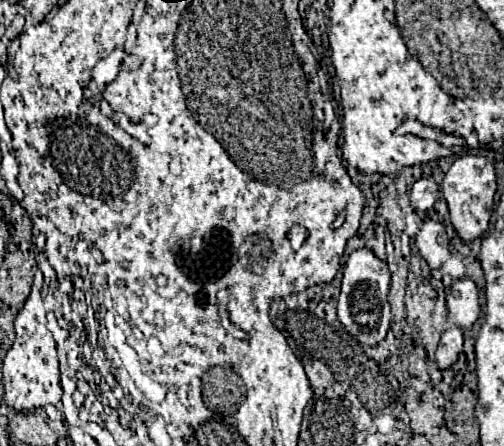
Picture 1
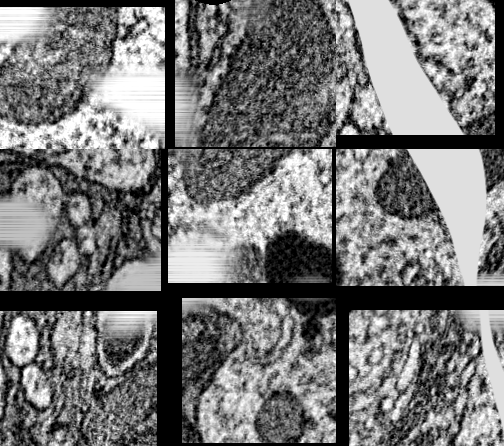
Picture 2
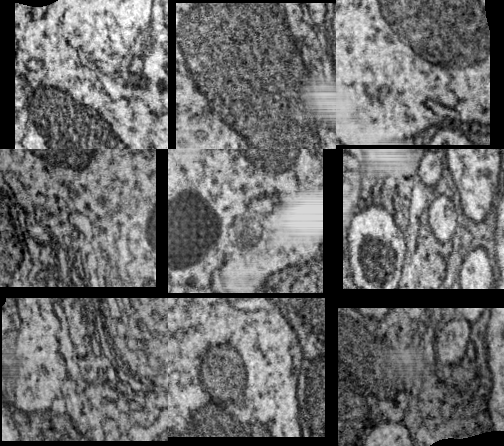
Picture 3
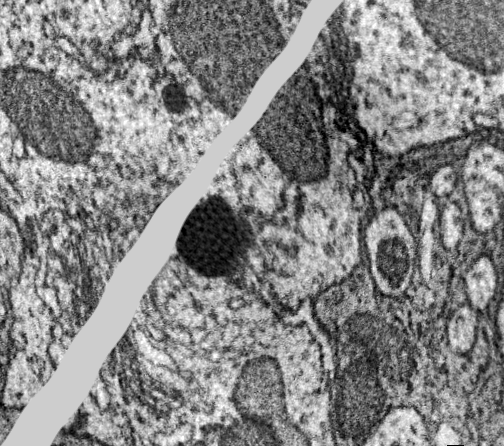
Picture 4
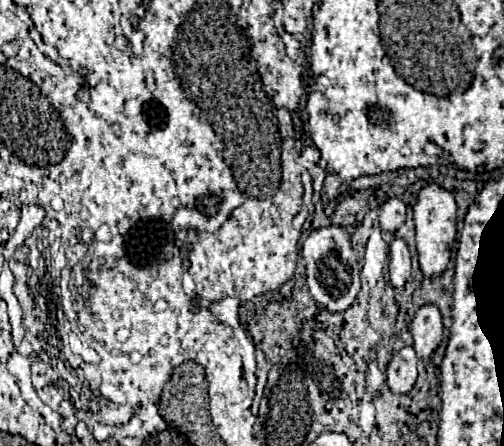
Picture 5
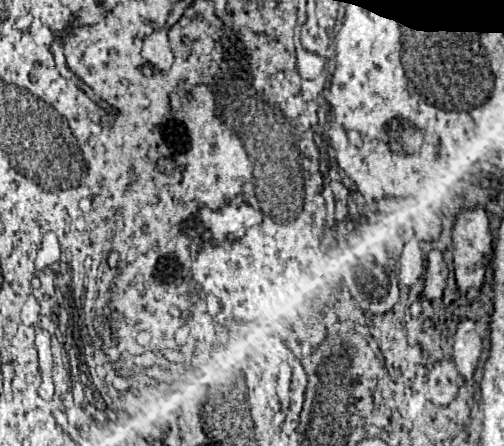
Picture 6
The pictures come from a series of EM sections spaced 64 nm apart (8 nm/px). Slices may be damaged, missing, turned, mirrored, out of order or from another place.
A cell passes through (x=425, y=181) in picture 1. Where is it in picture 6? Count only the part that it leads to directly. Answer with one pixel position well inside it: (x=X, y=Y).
(x=428, y=223)

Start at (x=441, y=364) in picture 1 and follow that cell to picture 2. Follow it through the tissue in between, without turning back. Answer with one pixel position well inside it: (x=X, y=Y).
(x=36, y=391)

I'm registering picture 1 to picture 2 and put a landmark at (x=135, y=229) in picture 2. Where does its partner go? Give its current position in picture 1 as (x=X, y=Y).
(x=365, y=212)

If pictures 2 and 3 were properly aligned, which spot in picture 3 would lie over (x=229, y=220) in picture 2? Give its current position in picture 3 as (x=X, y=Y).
(x=258, y=185)

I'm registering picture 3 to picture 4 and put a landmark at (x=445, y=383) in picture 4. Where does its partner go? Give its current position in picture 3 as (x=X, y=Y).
(x=433, y=398)

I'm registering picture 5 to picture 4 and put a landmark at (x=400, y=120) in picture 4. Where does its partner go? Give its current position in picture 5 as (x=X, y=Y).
(x=354, y=145)

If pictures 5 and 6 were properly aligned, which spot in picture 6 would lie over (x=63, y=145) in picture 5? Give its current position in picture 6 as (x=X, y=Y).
(x=86, y=171)

